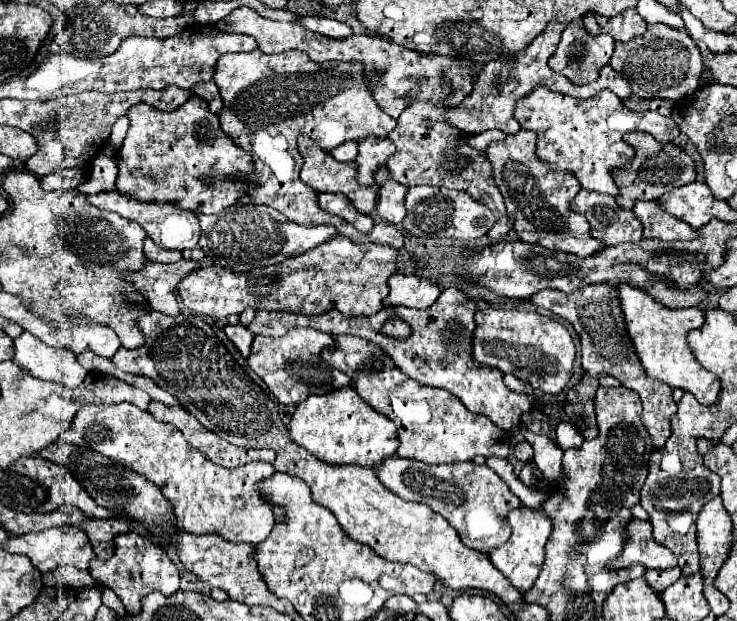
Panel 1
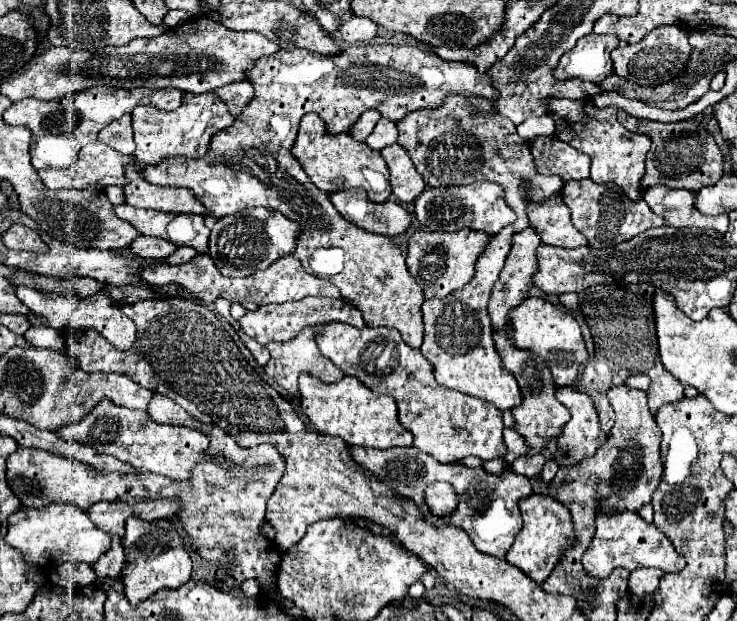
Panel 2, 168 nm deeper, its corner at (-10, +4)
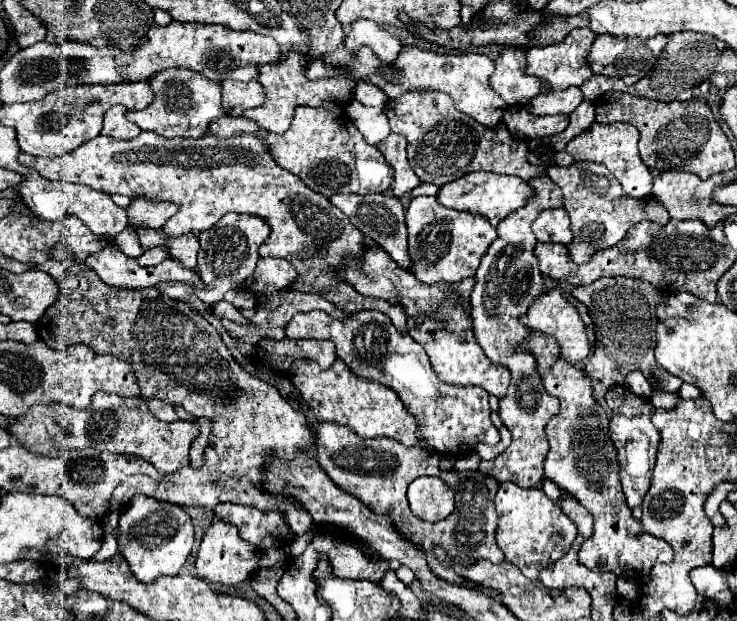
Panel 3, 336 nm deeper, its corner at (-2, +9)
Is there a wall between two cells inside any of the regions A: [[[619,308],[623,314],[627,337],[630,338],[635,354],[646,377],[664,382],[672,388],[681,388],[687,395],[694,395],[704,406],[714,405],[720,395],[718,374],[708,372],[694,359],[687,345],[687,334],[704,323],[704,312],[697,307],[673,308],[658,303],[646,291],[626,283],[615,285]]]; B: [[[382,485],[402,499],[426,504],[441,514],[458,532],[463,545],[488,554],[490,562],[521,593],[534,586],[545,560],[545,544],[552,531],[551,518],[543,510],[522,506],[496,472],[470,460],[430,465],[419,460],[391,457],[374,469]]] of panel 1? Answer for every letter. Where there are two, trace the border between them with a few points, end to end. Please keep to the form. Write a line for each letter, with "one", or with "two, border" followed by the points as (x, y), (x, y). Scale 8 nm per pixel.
A: one
B: two, border (521, 506), (515, 507), (506, 516), (510, 529), (509, 536), (488, 553)

